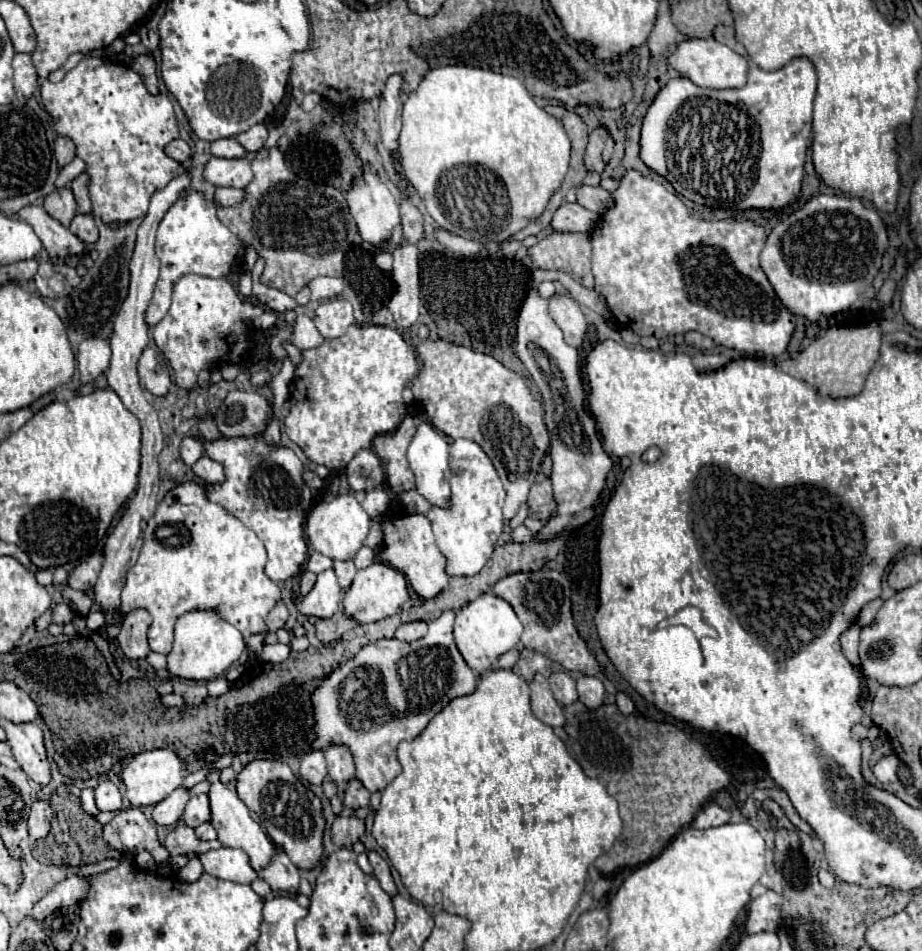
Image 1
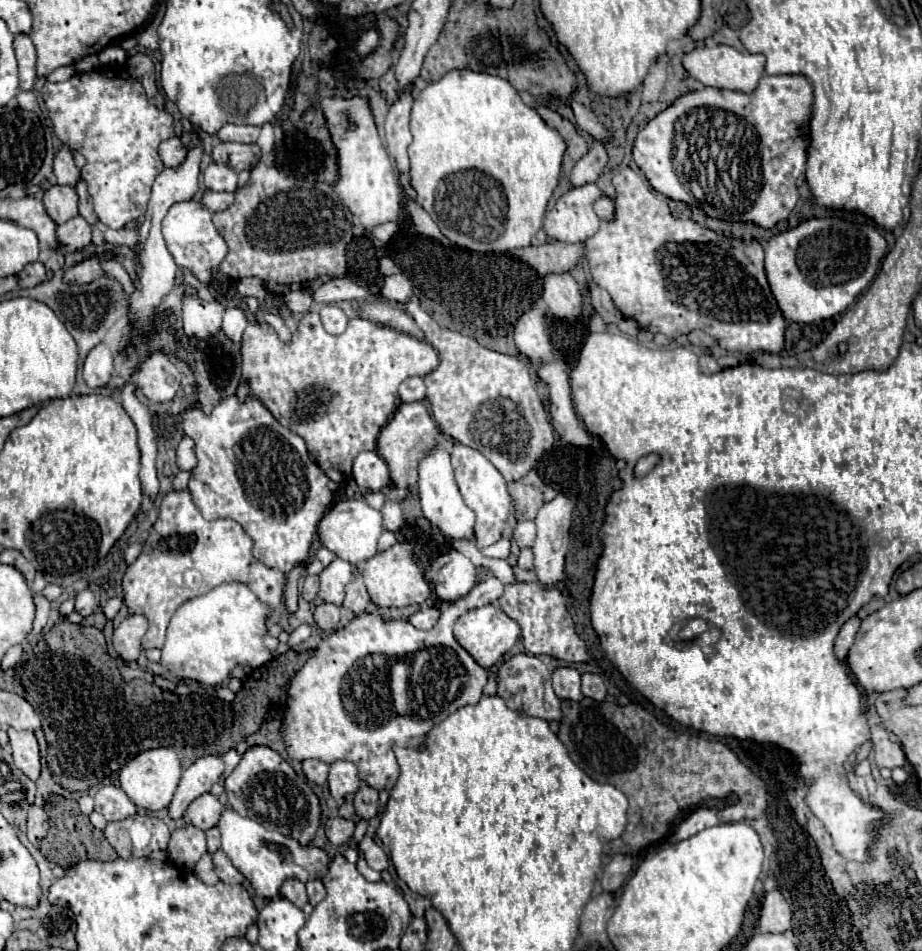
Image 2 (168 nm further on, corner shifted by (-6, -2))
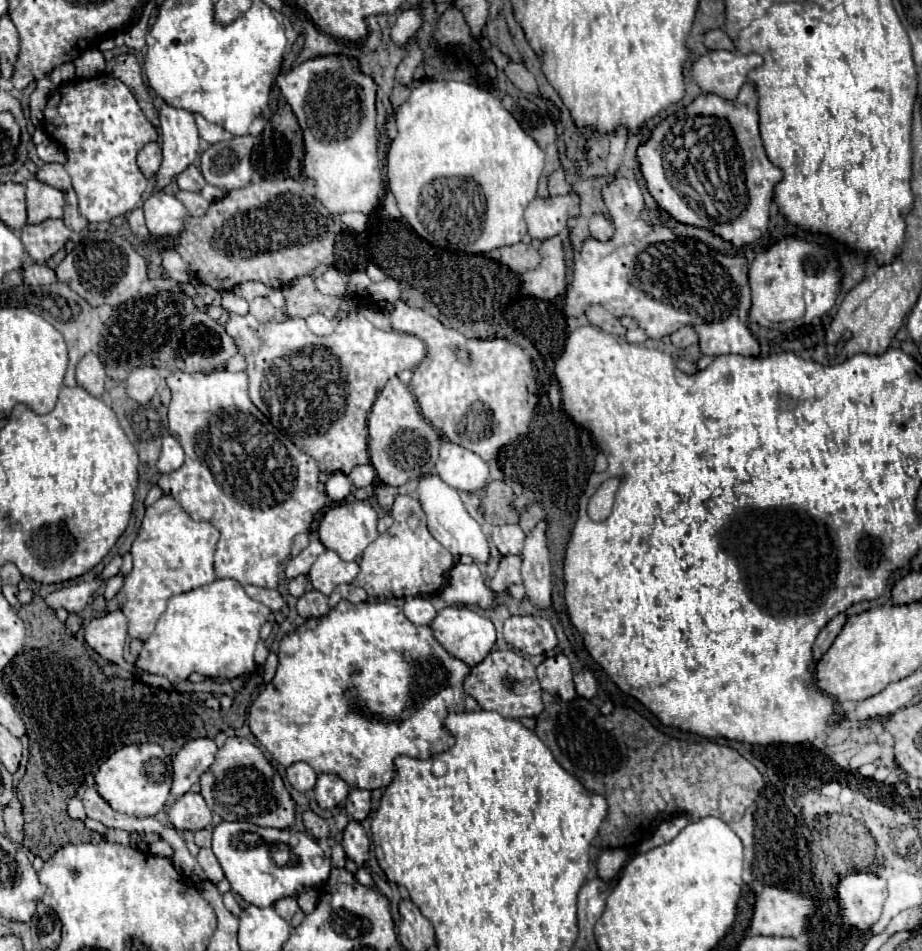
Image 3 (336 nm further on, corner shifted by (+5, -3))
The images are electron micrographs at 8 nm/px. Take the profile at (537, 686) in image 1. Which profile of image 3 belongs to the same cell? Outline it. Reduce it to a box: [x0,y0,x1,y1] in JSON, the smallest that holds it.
[465,650,543,718]

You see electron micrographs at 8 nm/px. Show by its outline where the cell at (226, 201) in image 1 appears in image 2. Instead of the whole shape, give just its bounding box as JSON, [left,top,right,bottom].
[202,191,234,213]

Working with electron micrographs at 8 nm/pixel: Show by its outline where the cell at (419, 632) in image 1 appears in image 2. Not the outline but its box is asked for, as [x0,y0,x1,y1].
[410,607,440,629]

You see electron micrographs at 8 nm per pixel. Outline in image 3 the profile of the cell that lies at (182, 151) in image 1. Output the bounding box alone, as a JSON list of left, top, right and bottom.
[137,142,161,178]

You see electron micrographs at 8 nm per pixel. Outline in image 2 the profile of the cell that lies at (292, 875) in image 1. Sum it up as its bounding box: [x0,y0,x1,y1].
[280,879,308,909]

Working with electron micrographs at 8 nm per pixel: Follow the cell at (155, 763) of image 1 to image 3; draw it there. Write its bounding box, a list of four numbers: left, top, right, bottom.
[95,744,173,816]

